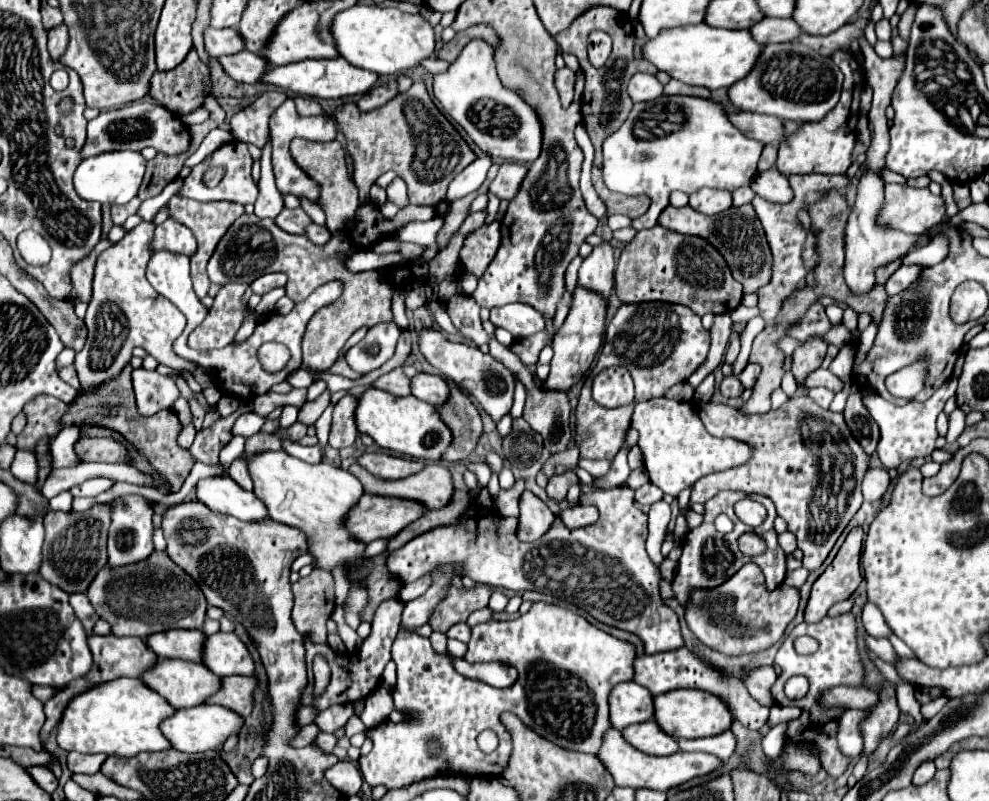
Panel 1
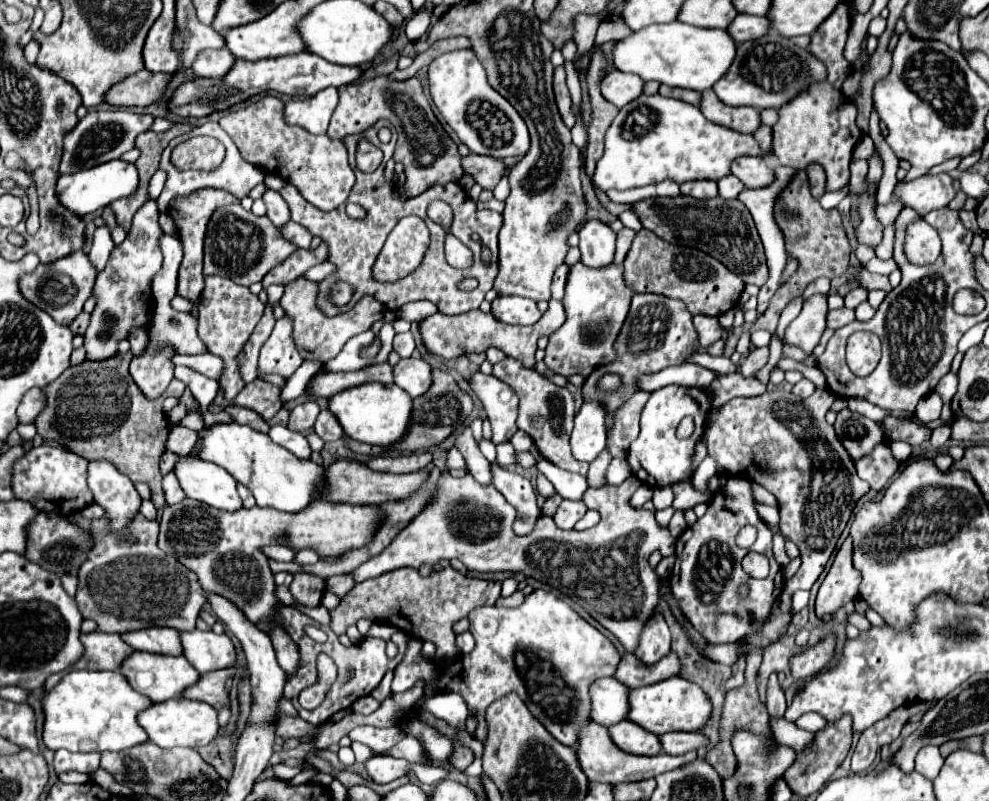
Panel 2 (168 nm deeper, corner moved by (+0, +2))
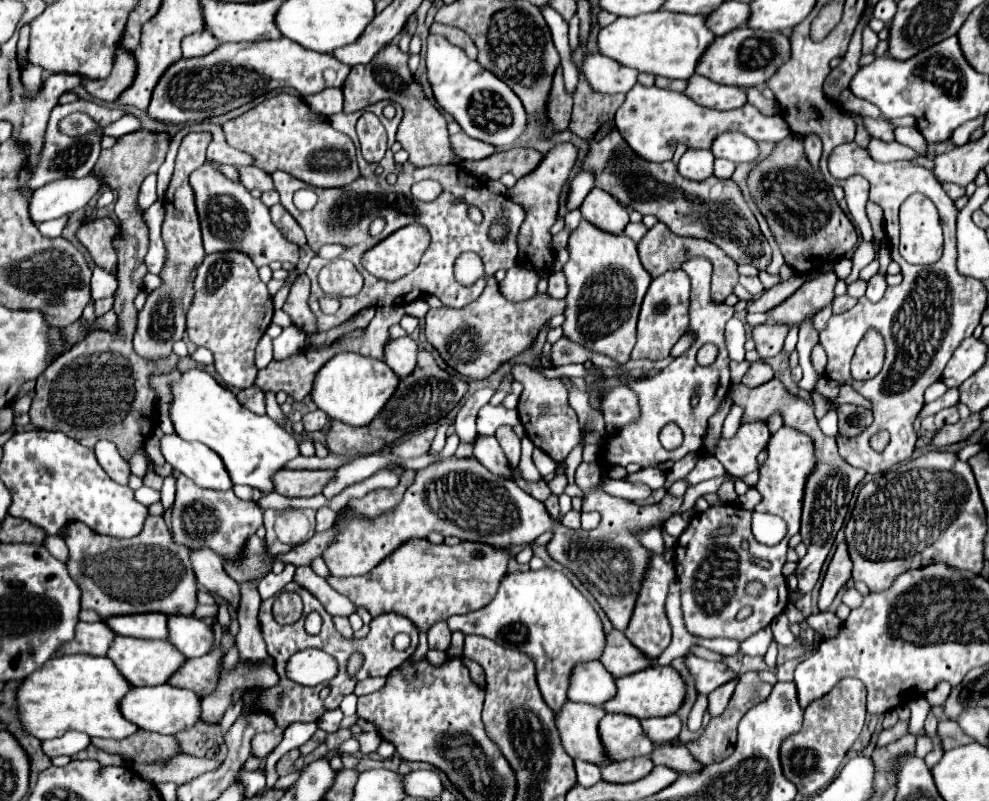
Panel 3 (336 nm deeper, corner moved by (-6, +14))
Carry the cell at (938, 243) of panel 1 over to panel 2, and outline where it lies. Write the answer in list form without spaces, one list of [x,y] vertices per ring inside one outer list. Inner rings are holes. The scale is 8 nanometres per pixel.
[[[874,258],[872,262],[868,262],[866,264],[866,268],[870,270],[870,272],[876,272],[876,274],[890,274],[890,272],[894,272],[896,268],[898,268],[898,264],[896,264],[896,260],[894,258],[890,258],[890,260],[882,260],[882,258]]]

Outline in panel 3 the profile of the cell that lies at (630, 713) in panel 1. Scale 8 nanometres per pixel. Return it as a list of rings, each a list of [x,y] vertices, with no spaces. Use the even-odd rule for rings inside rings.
[[[592,660],[588,664],[578,664],[576,668],[572,668],[568,700],[602,706],[606,700],[614,696],[614,692],[614,676],[610,676],[610,672],[604,670],[602,664]]]

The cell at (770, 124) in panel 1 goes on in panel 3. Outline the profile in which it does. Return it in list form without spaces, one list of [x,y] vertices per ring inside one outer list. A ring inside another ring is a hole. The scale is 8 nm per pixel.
[[[690,76],[688,78],[688,88],[684,94],[694,100],[696,104],[704,108],[714,108],[714,110],[734,110],[742,108],[746,104],[746,90],[736,88],[736,86],[722,86],[712,80],[706,80],[704,76]]]

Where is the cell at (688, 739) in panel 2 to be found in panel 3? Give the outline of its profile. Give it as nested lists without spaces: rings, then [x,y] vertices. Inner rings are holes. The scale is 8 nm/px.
[[[676,714],[672,716],[664,716],[664,718],[648,718],[648,720],[640,720],[644,732],[648,738],[652,738],[652,742],[670,742],[678,736],[682,722]]]

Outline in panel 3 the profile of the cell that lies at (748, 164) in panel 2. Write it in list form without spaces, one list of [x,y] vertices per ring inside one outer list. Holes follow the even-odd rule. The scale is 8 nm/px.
[[[724,132],[712,142],[712,154],[732,162],[750,162],[758,156],[758,146],[752,138],[740,132]]]

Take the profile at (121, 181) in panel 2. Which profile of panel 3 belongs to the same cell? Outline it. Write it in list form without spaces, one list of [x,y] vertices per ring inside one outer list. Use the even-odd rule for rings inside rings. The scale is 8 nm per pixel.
[[[86,176],[80,180],[64,178],[44,188],[36,190],[30,198],[30,218],[34,224],[42,224],[52,218],[60,218],[68,212],[84,210],[94,194],[100,192],[100,182],[96,176]]]

